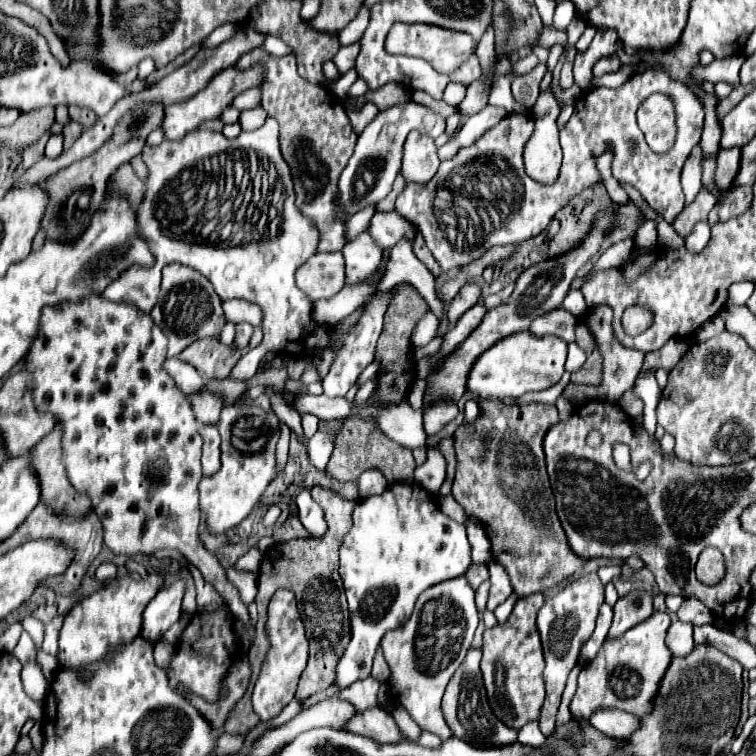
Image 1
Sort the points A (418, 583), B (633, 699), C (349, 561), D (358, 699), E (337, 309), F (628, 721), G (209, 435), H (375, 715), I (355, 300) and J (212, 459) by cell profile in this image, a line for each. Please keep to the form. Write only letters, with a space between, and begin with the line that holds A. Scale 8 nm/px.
A C
B
D
E I
F
G J
H

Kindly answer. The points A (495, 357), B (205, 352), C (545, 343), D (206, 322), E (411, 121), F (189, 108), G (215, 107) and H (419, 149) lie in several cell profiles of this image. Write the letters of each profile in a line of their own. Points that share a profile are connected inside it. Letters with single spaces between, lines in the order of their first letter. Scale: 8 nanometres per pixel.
A C
B
D
E
F G
H

